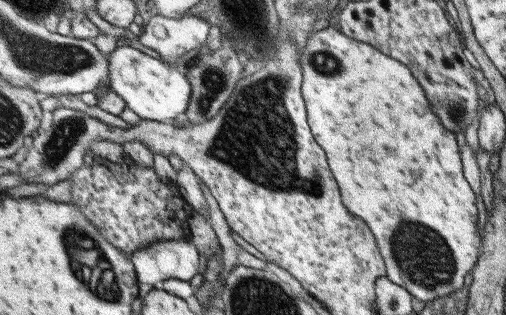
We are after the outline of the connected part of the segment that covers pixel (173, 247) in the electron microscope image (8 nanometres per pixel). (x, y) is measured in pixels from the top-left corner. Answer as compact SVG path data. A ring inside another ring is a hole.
M155 241L137 249L129 258L134 267L141 295L145 285L156 287L165 279L189 281L197 273L199 253L193 241Z

